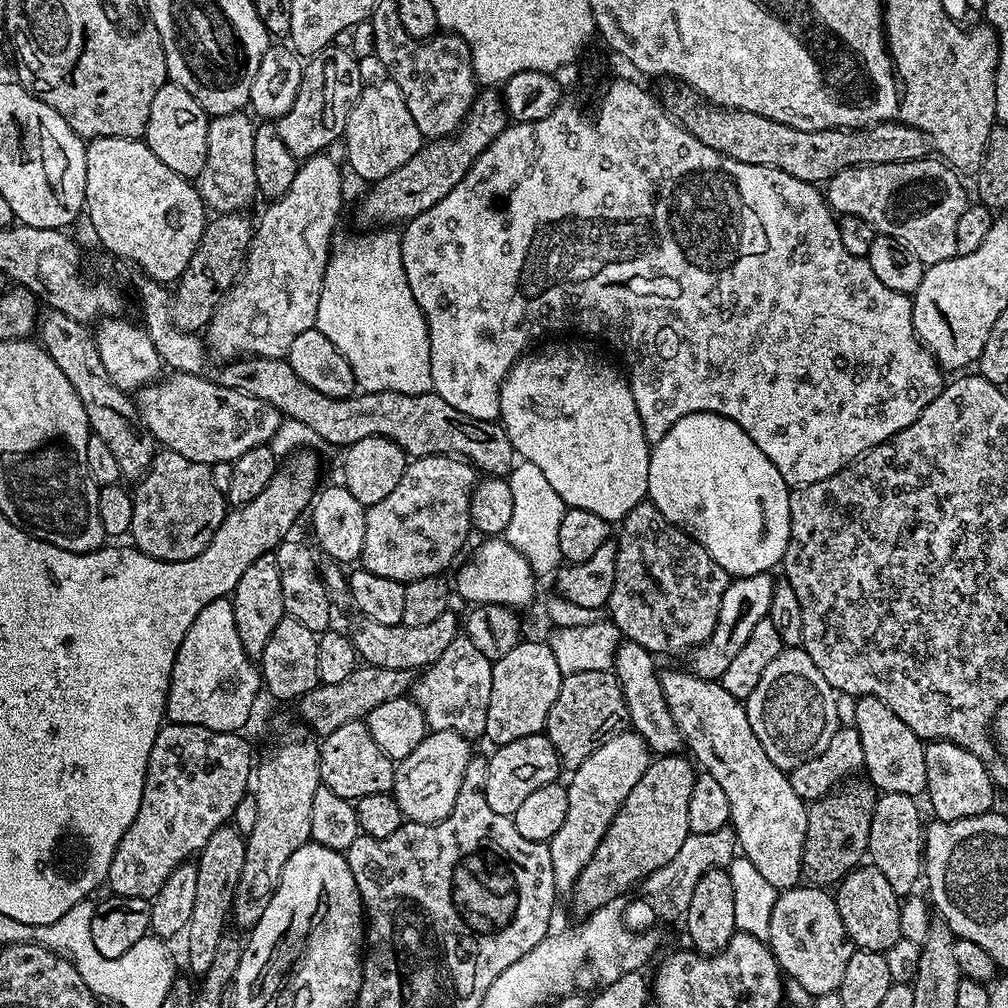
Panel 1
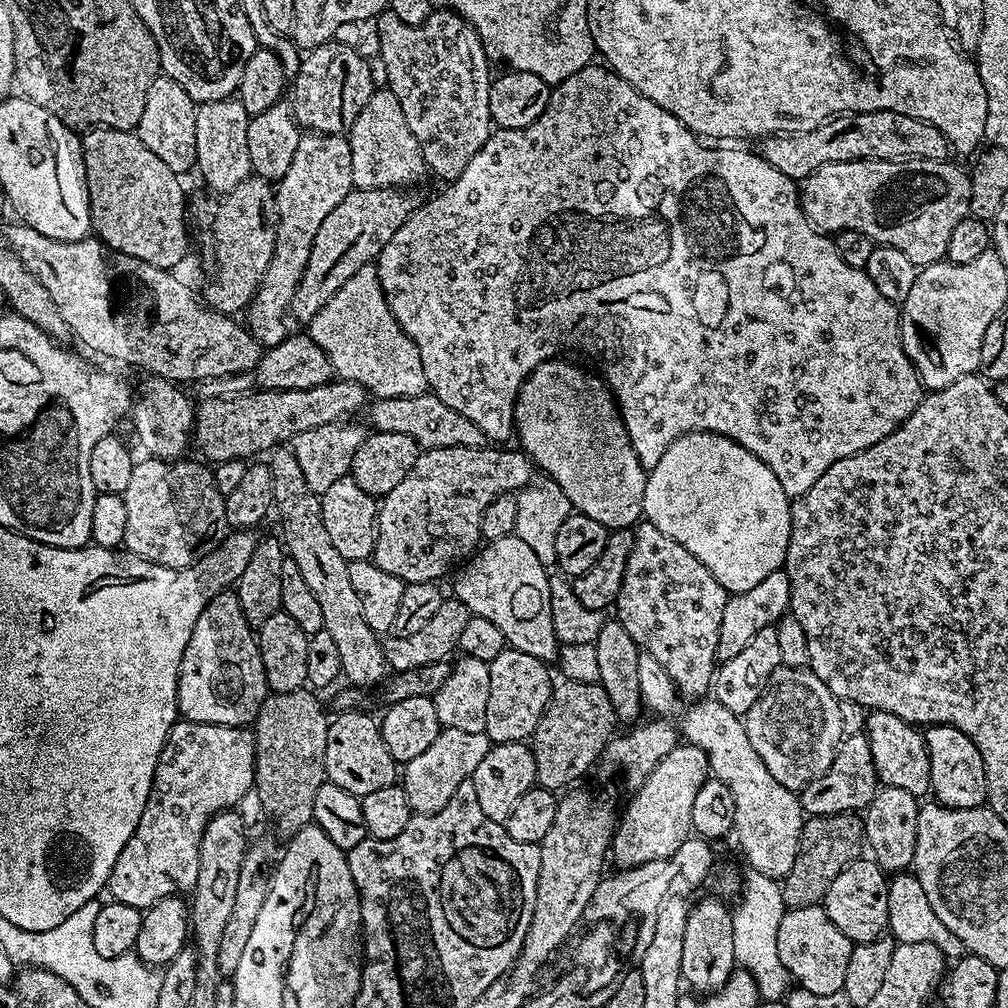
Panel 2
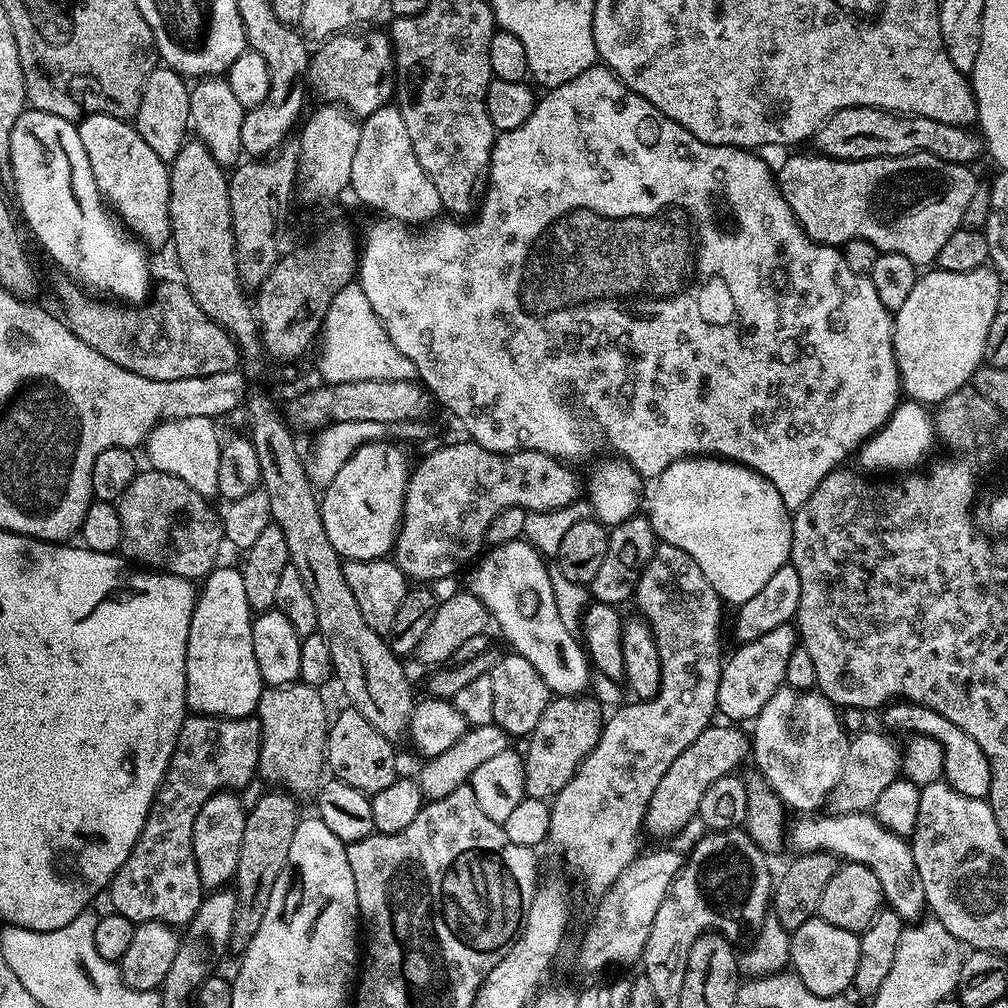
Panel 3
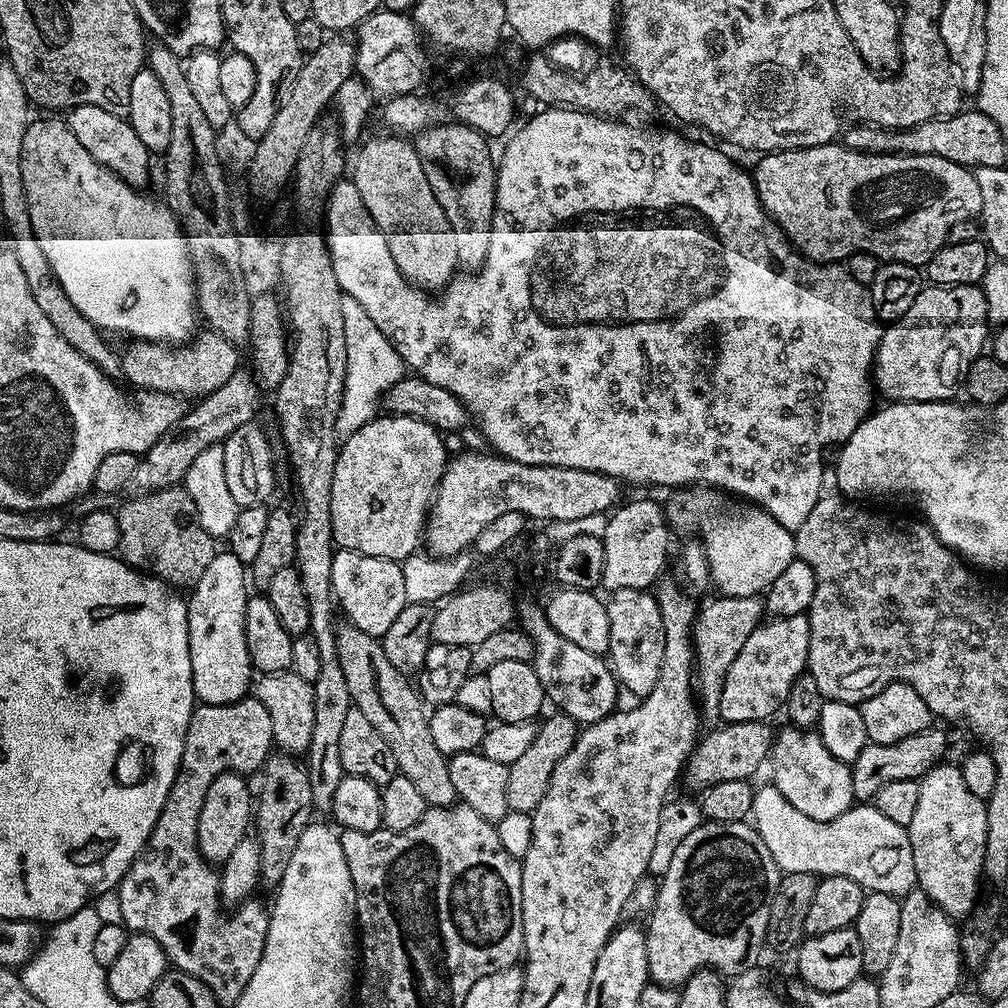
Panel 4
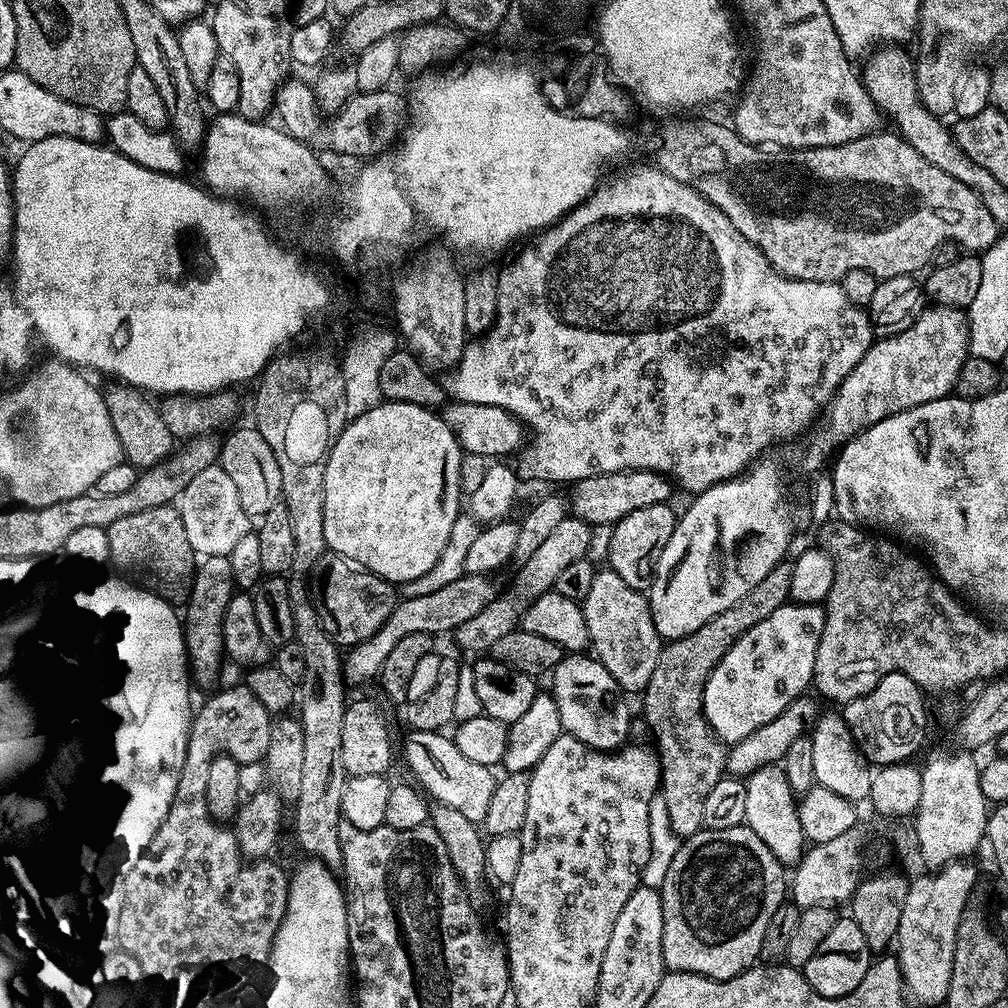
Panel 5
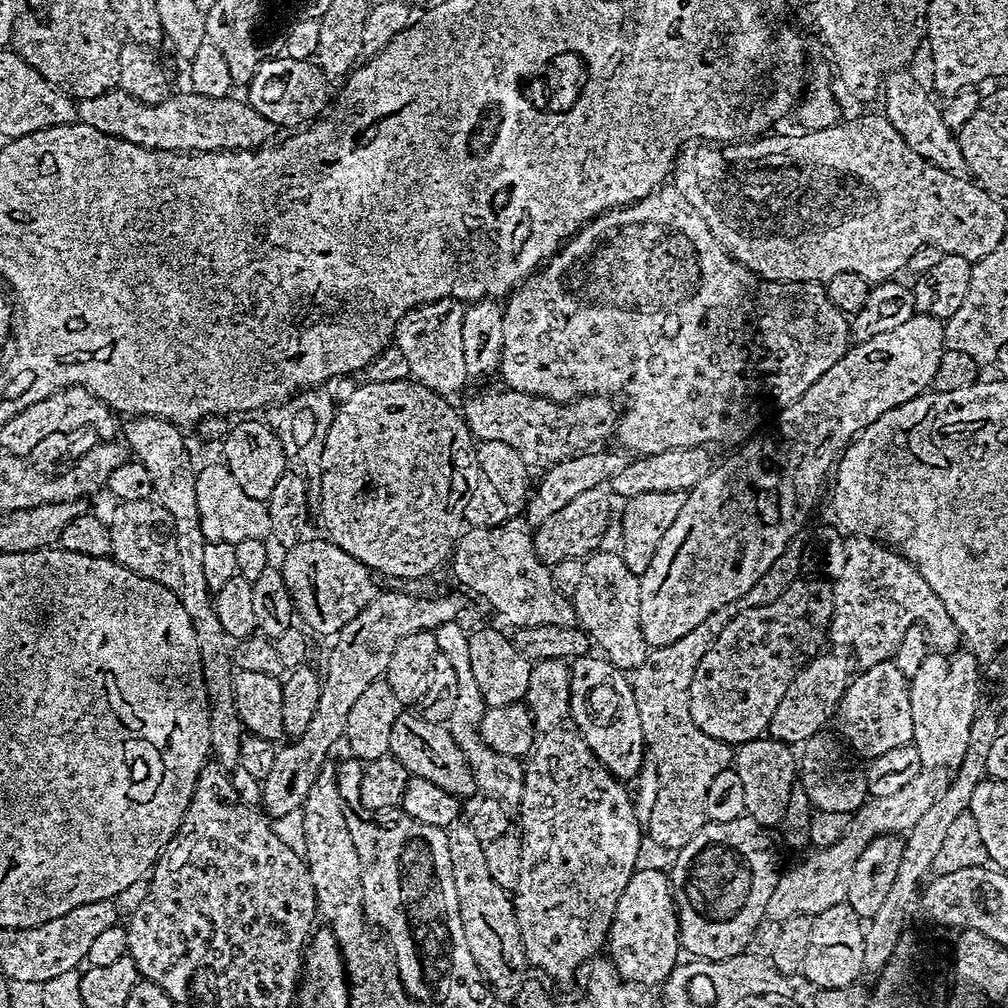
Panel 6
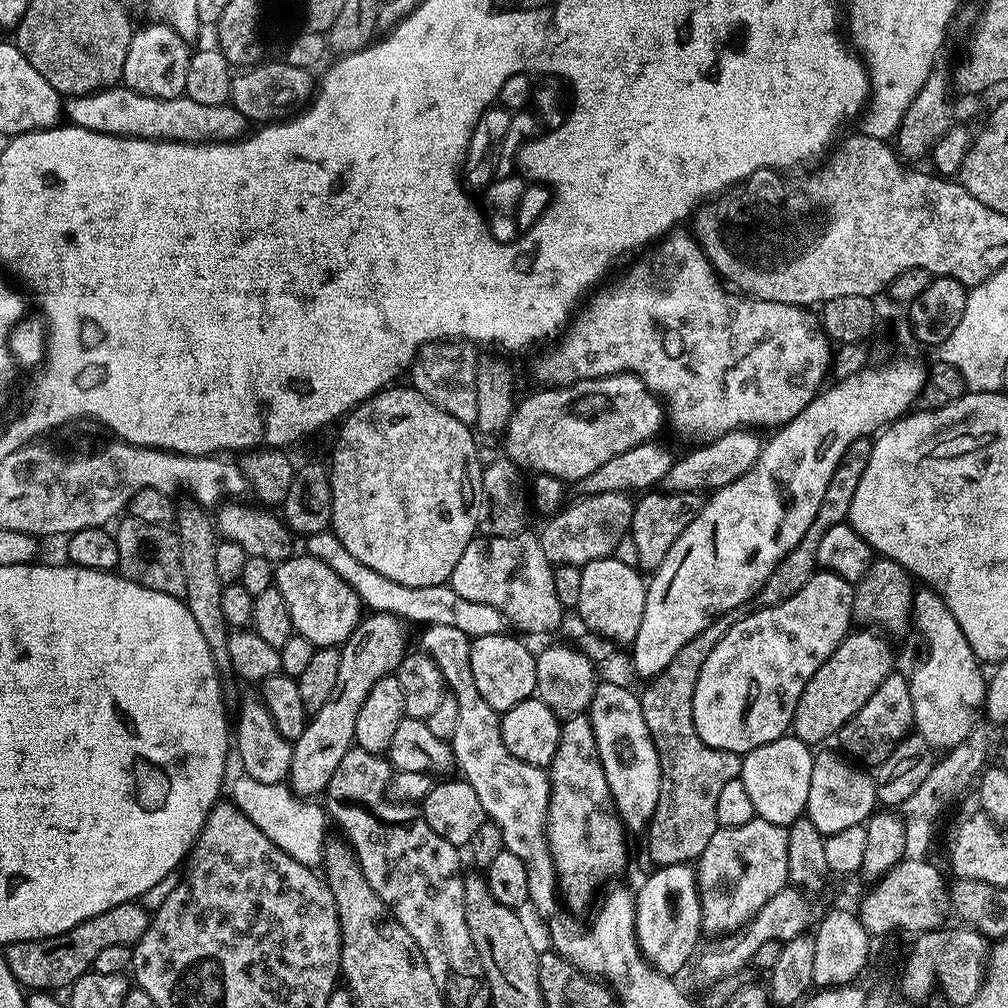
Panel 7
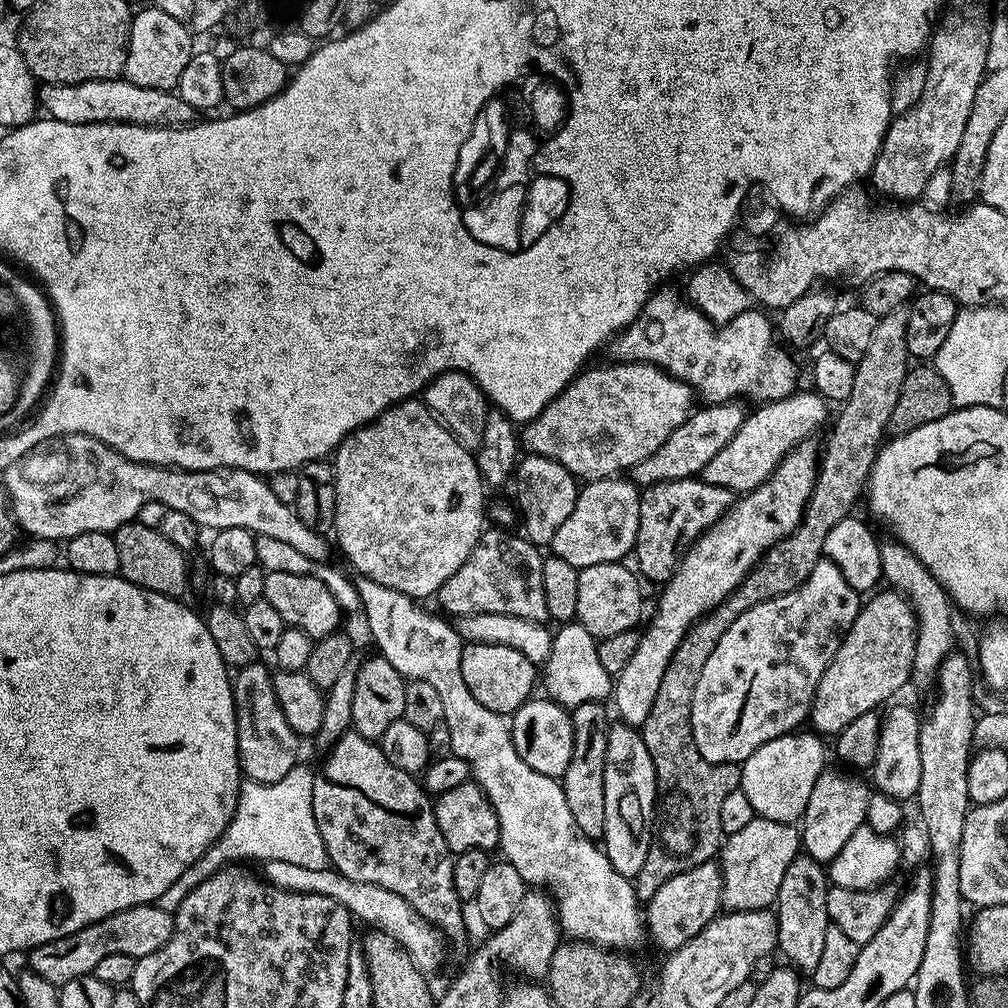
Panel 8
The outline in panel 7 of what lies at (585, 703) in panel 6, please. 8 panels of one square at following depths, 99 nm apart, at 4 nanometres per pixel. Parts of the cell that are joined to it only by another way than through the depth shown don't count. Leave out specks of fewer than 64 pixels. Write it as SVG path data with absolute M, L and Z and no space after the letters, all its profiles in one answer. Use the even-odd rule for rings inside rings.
M597 683L586 715L594 730L596 755L600 757L600 765L606 774L606 786L610 786L616 813L629 833L643 833L656 813L660 763L658 750L650 738L650 730L642 714L639 695L620 684Z

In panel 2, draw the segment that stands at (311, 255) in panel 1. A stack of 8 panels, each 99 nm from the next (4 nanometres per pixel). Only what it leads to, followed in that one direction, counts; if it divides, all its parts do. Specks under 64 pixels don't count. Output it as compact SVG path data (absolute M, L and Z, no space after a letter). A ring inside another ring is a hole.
M301 135L290 170L286 170L274 188L276 245L264 280L246 309L246 327L261 345L271 346L284 340L284 315L289 315L292 299L296 296L296 285L306 270L310 246L314 246L314 234L318 234L318 226L322 226L326 214L330 214L330 210L334 210L334 206L338 206L338 202L342 202L353 187L347 135Z

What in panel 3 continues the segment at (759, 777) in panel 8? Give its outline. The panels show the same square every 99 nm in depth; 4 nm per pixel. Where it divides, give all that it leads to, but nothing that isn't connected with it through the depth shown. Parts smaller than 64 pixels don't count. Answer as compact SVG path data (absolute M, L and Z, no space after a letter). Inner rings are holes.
M859 812L845 816L827 815L800 818L793 828L791 825L790 844L797 848L795 851L800 854L827 852L841 861L866 865L878 878L878 886L882 886L887 907L906 922L915 921L918 916L916 911L925 907L926 890L922 890L922 878L918 874L918 866L914 866L911 843L905 837L886 830L872 814Z

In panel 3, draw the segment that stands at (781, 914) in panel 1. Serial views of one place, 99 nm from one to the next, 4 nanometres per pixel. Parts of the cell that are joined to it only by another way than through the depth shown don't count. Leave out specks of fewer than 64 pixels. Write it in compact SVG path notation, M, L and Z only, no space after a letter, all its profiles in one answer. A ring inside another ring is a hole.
M819 918L802 923L802 926L790 933L790 968L796 972L806 989L812 994L822 996L845 995L852 988L854 974L858 970L859 935L850 930L842 930Z

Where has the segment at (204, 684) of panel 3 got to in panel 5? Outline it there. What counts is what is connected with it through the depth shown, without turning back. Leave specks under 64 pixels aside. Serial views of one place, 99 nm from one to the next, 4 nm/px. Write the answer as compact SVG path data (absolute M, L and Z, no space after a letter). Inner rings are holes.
M206 556L199 561L198 567L196 569L196 575L192 582L192 590L188 594L188 599L186 601L186 607L188 607L188 620L186 616L186 627L184 629L184 642L188 645L188 659L190 661L190 672L194 677L195 683L196 680L200 684L212 684L220 676L220 656L225 655L224 651L224 635L222 634L222 622L224 621L224 615L226 614L226 606L230 602L230 598L234 595L234 581L232 579L232 567L226 556Z

